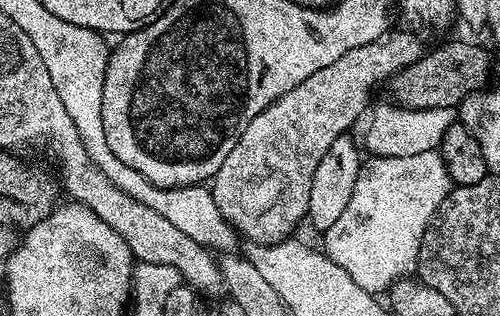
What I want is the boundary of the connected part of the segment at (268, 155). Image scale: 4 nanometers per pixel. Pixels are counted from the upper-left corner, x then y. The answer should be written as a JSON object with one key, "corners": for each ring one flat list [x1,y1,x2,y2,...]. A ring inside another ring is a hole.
{"corners":[[395,30,370,44,362,44,362,48,350,48,350,52,338,56,334,64,318,68,314,76,306,76,302,84,290,88,286,96,271,102,250,120,250,124,246,124,246,132,242,132,238,144,230,148,229,156,226,156,221,168,211,179,210,189,223,218,247,241,274,244,292,236,290,234,296,226,307,217,311,181,319,161,322,156,326,156,326,148,330,148,330,144,334,144,340,134,353,129,351,126,355,124,356,117,364,109,369,109,368,97,379,82,387,83,402,68,420,59,422,49,420,50,419,40,412,34]]}

